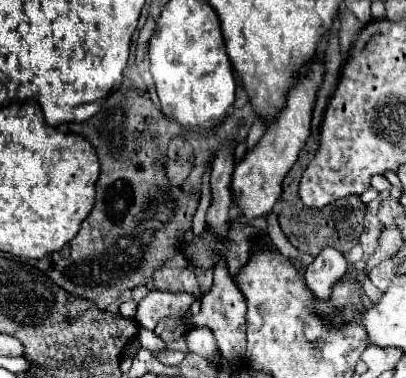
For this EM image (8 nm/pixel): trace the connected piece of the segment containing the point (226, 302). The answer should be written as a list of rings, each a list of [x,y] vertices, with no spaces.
[[[221,257],[213,269],[212,288],[202,296],[202,310],[196,316],[190,316],[190,322],[206,324],[212,330],[212,334],[220,346],[220,352],[226,358],[240,358],[246,354],[246,326],[248,326],[246,310],[248,310],[248,304],[224,264],[227,262],[224,257]]]

